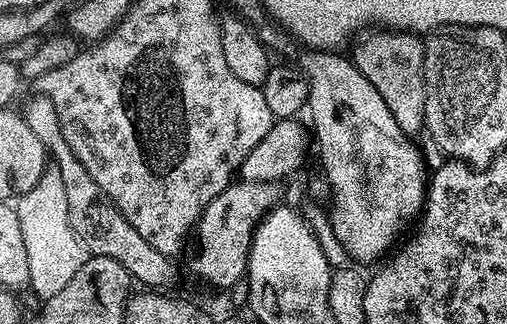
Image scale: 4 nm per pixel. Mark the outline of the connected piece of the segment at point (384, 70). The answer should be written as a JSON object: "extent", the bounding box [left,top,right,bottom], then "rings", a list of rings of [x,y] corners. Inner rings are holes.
{"extent":[351,31,426,134],"rings":[[[364,31],[355,38],[351,49],[351,61],[374,83],[378,95],[386,99],[386,107],[390,107],[398,127],[406,134],[419,134],[424,129],[426,103],[424,41],[417,34],[403,31]]]}

